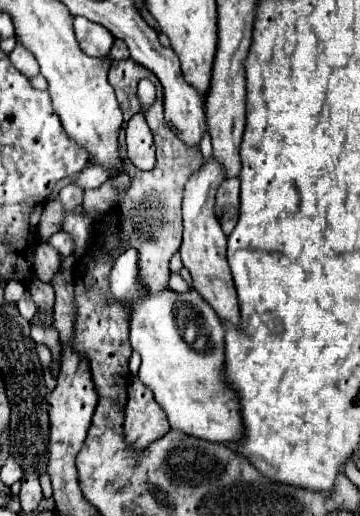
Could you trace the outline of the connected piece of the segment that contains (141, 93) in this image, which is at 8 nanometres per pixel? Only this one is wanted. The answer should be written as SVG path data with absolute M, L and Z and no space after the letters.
M142 79L138 83L137 96L139 98L139 102L141 102L141 108L149 108L149 106L153 104L153 100L155 100L155 86L153 86L153 84L149 84L149 80Z

